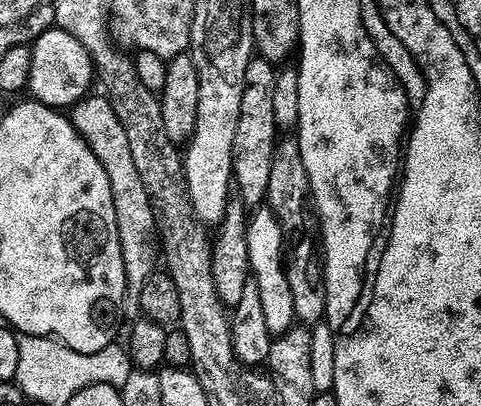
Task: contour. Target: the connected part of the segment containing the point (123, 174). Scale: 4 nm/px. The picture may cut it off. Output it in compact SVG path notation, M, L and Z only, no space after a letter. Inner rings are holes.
M86 95L75 102L71 107L71 120L77 128L77 134L84 139L87 147L91 147L95 159L103 163L103 171L107 171L111 199L115 203L115 227L119 231L119 247L123 255L125 290L137 297L137 293L143 295L143 283L147 283L159 265L157 217L147 199L147 187L143 187L139 171L135 171L131 143L127 143L123 123L119 123L119 115L115 115L115 107L111 107L108 97L93 96Z

